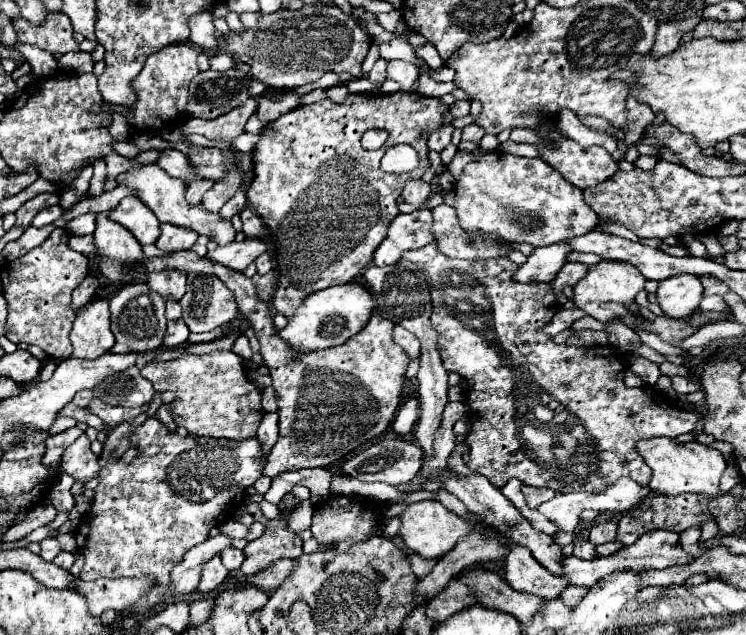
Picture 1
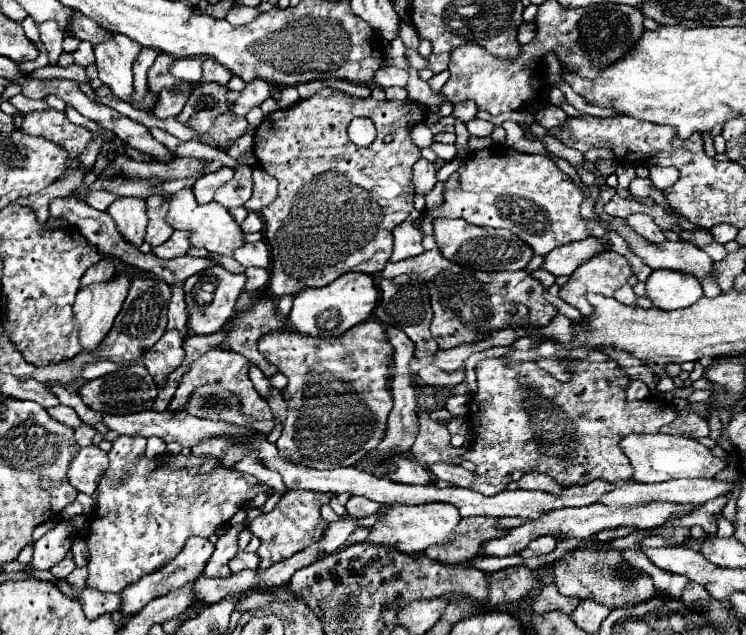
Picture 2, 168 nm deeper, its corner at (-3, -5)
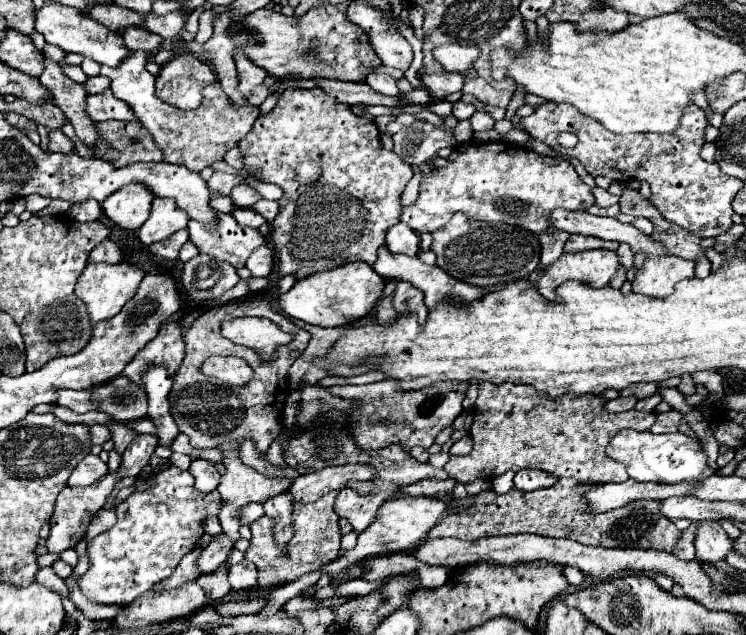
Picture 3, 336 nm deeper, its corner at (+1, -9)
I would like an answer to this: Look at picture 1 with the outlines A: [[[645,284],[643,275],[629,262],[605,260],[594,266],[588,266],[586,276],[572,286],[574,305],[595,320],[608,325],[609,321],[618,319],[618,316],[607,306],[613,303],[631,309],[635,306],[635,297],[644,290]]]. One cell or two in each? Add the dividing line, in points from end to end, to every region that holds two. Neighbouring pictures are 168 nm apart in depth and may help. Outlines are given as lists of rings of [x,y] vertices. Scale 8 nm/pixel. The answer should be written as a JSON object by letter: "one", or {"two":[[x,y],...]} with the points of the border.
{"A":"one"}

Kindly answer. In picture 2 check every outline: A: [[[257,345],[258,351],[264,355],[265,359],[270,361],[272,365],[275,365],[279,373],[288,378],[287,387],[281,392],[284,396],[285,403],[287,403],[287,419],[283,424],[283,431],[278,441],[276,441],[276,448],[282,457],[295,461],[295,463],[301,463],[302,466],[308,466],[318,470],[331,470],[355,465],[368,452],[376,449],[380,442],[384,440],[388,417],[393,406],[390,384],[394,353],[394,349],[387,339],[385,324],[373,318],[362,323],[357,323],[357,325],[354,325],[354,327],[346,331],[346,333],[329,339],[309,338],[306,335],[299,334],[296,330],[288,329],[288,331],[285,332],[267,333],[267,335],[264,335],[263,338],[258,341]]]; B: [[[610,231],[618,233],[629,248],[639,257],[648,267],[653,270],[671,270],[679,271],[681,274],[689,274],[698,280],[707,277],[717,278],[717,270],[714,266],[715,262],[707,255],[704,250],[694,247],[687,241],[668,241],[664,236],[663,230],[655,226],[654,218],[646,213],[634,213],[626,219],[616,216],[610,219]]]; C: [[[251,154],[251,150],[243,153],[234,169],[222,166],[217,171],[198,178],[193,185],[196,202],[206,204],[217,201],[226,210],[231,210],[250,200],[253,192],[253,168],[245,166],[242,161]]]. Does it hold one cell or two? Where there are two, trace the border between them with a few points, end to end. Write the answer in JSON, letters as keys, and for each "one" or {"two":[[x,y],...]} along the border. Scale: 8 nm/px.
{"A":"one","B":{"two":[[626,219],[639,234],[652,242],[665,240]]},"C":{"two":[[234,169],[232,177],[214,193],[214,200]]}}

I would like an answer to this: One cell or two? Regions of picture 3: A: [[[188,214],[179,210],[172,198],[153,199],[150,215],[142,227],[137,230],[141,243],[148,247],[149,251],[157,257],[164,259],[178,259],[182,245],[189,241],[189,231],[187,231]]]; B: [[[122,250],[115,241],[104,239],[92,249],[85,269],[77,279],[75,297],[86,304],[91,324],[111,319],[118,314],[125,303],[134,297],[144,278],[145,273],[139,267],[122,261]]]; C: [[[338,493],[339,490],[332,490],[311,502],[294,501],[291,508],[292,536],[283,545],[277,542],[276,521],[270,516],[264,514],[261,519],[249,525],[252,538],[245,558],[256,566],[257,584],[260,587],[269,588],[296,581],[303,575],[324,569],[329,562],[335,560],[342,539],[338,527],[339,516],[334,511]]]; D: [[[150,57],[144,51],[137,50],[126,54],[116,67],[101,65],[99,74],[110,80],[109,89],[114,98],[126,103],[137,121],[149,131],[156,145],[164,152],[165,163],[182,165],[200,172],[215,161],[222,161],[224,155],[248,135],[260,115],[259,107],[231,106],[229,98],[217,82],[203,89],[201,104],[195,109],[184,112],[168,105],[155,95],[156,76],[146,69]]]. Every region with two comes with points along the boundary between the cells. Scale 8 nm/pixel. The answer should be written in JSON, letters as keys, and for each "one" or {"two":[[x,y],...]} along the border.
{"A":{"two":[[186,228],[181,228],[163,240],[152,242],[147,246]]},"B":{"two":[[122,261],[104,263],[87,264]]},"C":"one","D":"one"}

